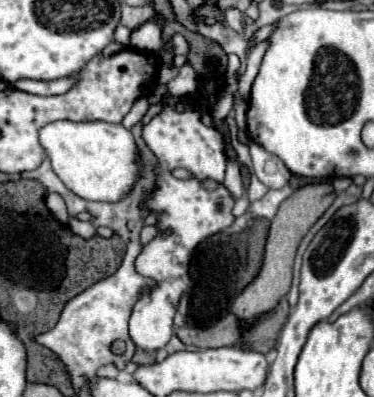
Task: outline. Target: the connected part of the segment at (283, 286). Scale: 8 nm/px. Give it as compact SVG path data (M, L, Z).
M329 182L323 184L307 184L297 188L291 198L287 198L281 206L279 212L275 214L271 228L269 228L269 238L267 238L267 246L265 246L265 258L263 258L263 266L259 276L233 300L233 312L245 320L245 322L253 322L257 320L257 316L273 310L277 306L277 302L281 300L281 296L285 296L291 288L291 278L293 278L293 260L299 248L299 242L303 240L303 236L309 232L309 228L321 218L321 214L333 204L335 200L335 190Z

